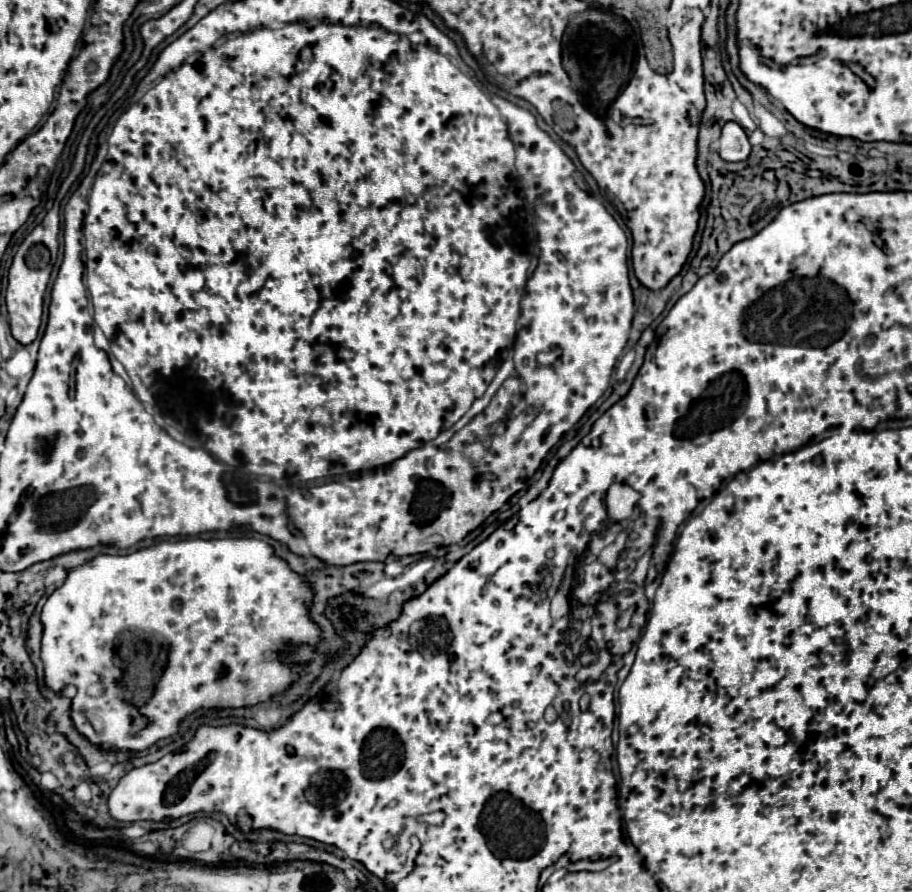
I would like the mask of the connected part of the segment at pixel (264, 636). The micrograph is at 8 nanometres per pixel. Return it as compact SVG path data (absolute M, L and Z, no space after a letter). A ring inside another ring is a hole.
M199 537L178 539L174 542L161 541L154 544L154 547L148 549L140 549L132 555L98 555L96 559L92 559L90 563L72 569L64 581L64 585L60 589L56 589L44 609L42 609L42 623L44 623L44 635L42 635L42 661L44 661L44 677L46 677L46 685L50 689L54 689L56 693L60 693L60 689L64 689L66 685L76 685L78 693L72 699L72 719L76 729L88 737L88 741L102 745L104 749L108 747L120 747L120 749L130 749L130 751L142 751L148 749L150 745L154 745L158 739L170 737L178 731L178 723L194 713L200 707L212 707L212 705L224 705L224 707L242 707L242 705L256 705L260 701L270 699L274 693L282 691L284 687L288 687L294 679L296 679L296 667L286 667L284 663L278 661L278 651L286 645L286 643L316 643L320 637L320 629L308 619L308 605L312 601L312 589L308 583L304 583L304 579L300 575L296 575L294 571L288 569L288 565L276 557L274 549L260 541L260 539L212 539L212 541L204 541ZM122 631L132 631L136 635L148 641L148 645L152 645L152 649L164 647L164 661L166 667L162 671L162 677L158 679L152 697L146 701L146 705L142 707L134 707L130 703L126 703L126 699L118 693L118 679L122 677L122 669L114 665L112 657L114 651L120 641ZM94 723L102 723L102 731L94 729Z

